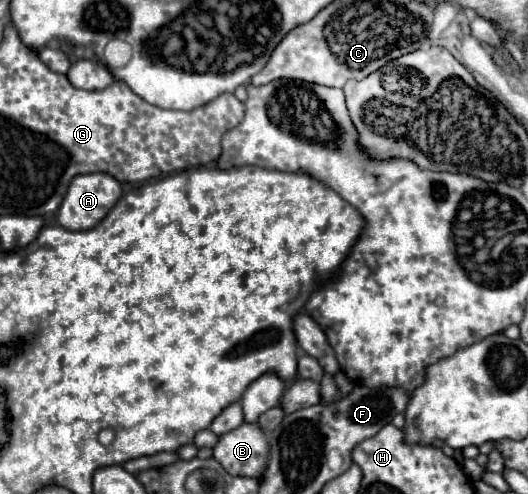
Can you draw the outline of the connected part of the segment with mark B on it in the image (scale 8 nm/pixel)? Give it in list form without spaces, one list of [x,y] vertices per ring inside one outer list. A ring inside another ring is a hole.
[[[255,423],[223,433],[213,447],[213,457],[229,475],[261,477],[267,467],[267,437]]]

